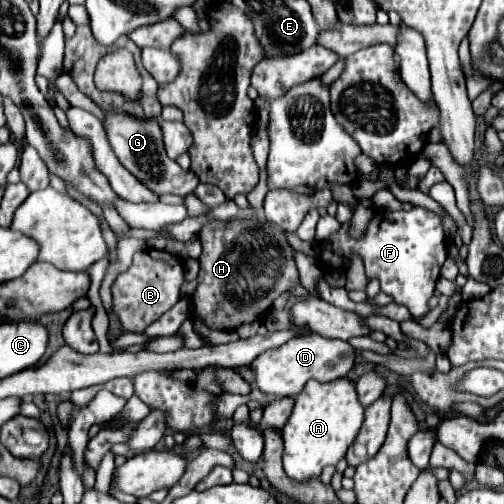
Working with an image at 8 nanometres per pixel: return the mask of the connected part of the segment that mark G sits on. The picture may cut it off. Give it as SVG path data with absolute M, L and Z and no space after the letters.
M104 111L104 129L108 135L108 141L118 157L118 161L138 179L142 181L148 189L154 193L176 193L186 197L196 189L200 183L198 177L192 171L184 171L176 161L166 157L164 141L162 141L162 129L160 129L160 119L150 117L150 119L138 119L128 113L120 111Z

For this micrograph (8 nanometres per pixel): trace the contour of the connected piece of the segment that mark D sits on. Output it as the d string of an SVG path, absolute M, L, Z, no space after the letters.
M316 333L306 337L294 337L276 349L264 351L260 357L256 357L256 361L252 361L250 365L250 369L254 371L252 387L260 389L266 395L296 397L304 389L306 381L310 379L328 383L344 377L352 369L354 359L356 359L356 351L346 341L326 339Z

